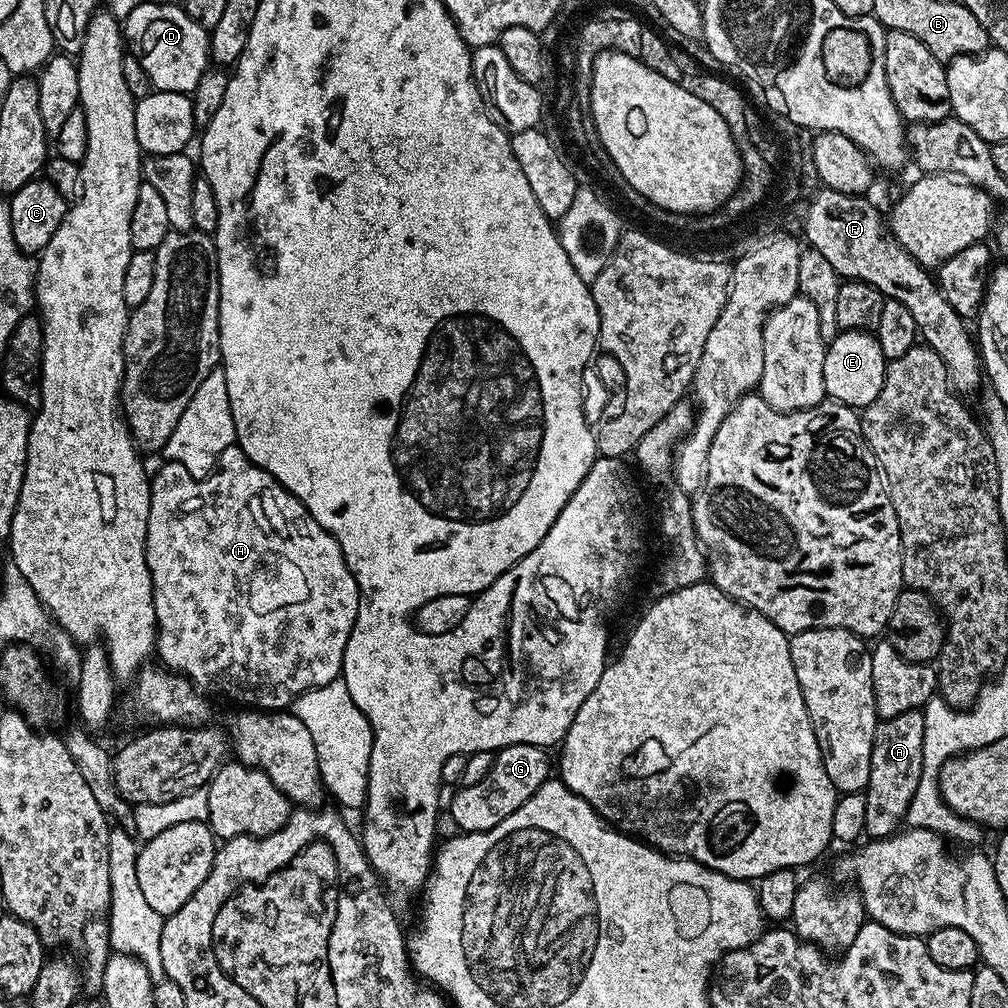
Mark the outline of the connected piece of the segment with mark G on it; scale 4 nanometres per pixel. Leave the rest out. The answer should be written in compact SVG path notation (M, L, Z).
M515 744L499 749L493 755L490 774L482 778L482 782L474 786L465 788L457 787L452 796L452 803L447 805L447 809L454 816L454 822L457 823L460 832L485 832L502 818L510 818L518 806L522 806L532 797L548 779L550 779L551 770L554 764L548 761L549 753L543 748L533 744Z

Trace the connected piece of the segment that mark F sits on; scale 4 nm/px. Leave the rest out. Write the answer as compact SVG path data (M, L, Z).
M821 187L819 191L808 201L803 209L804 215L804 236L807 247L818 250L818 254L822 254L826 258L826 262L830 262L830 266L834 266L834 270L844 280L861 280L870 286L874 286L890 300L902 302L902 306L906 306L906 310L910 310L910 315L914 318L918 329L918 336L927 347L934 350L934 354L938 354L938 358L942 358L942 362L946 362L946 372L948 381L952 383L953 389L957 393L976 392L980 388L980 380L982 384L982 361L978 351L977 343L968 334L965 317L959 316L954 310L954 306L950 306L950 302L946 302L946 298L940 293L940 285L934 279L933 273L929 269L923 268L901 246L896 239L893 238L891 231L886 227L886 220L880 217L880 212L874 205L868 201L867 195L861 194L842 194L838 190L830 190Z

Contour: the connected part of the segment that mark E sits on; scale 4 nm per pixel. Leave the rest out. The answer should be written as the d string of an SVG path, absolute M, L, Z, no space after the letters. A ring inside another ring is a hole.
M837 332L833 340L827 341L824 350L822 378L826 378L825 397L851 408L862 410L878 398L884 385L888 365L872 332Z

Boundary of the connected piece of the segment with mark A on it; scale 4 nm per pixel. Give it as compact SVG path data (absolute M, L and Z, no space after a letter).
M917 710L898 714L889 720L880 720L876 726L876 737L870 754L870 782L863 794L866 798L865 833L872 838L891 836L905 823L910 806L910 798L914 798L914 790L918 790L918 782L922 778L922 734L924 733L924 713Z

